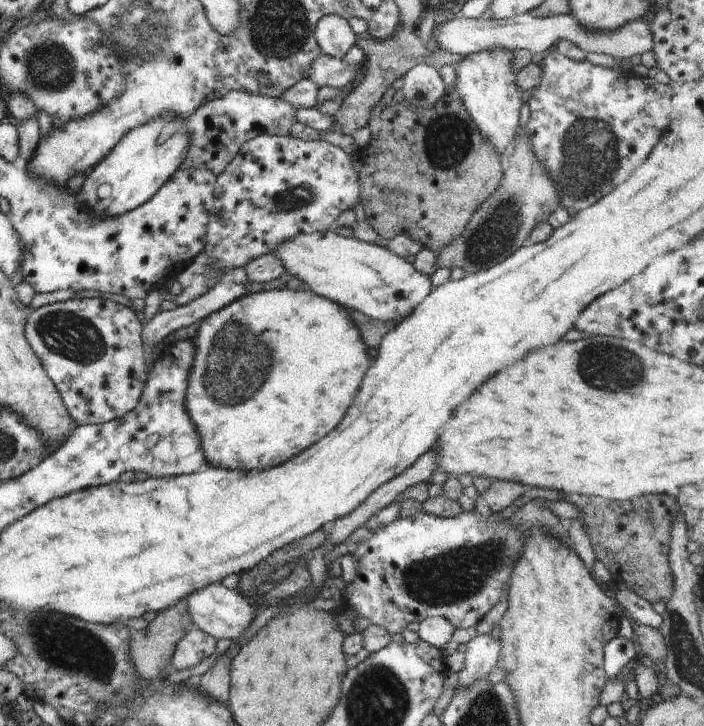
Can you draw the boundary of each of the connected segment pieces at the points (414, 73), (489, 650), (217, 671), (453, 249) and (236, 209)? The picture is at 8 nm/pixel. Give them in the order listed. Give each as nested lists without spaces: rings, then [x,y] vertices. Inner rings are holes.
[[[419,62],[401,77],[402,92],[412,106],[434,106],[447,92],[439,71],[433,66]]]
[[[491,634],[474,636],[467,643],[465,666],[458,674],[459,686],[468,688],[476,680],[486,680],[490,670],[498,666],[501,652],[501,638],[494,638]]]
[[[227,652],[220,656],[214,666],[203,674],[197,685],[200,694],[206,694],[222,704],[229,702],[229,688],[231,684],[230,669],[231,659],[227,657]]]
[[[522,132],[513,140],[514,153],[508,160],[508,169],[498,188],[482,203],[471,217],[461,237],[452,240],[438,253],[437,268],[462,268],[465,274],[474,274],[478,269],[490,268],[512,256],[522,248],[530,233],[540,222],[547,222],[549,216],[561,206],[557,187],[536,160],[530,146],[529,134]]]
[[[260,134],[247,140],[224,172],[217,176],[203,252],[216,260],[216,268],[228,279],[236,268],[245,268],[252,260],[274,253],[282,242],[292,240],[298,234],[326,232],[342,212],[354,211],[361,204],[362,186],[358,173],[351,156],[325,140],[305,141],[289,134]]]

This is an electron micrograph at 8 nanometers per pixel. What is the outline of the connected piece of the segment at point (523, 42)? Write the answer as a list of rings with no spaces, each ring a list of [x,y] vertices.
[[[530,13],[518,14],[506,19],[492,19],[489,15],[477,19],[458,16],[435,26],[432,36],[436,38],[440,49],[461,57],[484,50],[490,52],[496,48],[512,51],[526,49],[533,55],[542,54],[546,49],[558,44],[560,40],[567,40],[587,53],[610,54],[615,58],[632,58],[632,56],[640,56],[644,52],[653,50],[653,36],[645,18],[632,20],[616,30],[596,32],[588,26],[582,26],[574,16],[570,16],[570,13],[566,16],[556,16],[556,18],[534,17]]]

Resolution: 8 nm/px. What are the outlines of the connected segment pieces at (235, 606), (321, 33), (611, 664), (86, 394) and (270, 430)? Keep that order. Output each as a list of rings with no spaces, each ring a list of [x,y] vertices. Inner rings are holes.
[[[212,583],[206,588],[192,593],[183,600],[190,612],[193,623],[215,639],[228,638],[235,640],[250,626],[259,611],[252,606],[236,589],[228,589],[222,583]]]
[[[324,15],[316,23],[314,31],[318,51],[325,55],[342,59],[356,45],[355,35],[348,21],[338,15]]]
[[[614,636],[604,647],[603,668],[608,681],[614,680],[620,675],[622,668],[630,662],[632,656],[639,654],[634,640],[624,636]]]
[[[73,298],[45,305],[33,311],[31,310],[30,314],[28,314],[28,320],[26,320],[24,334],[26,340],[28,340],[28,344],[30,344],[36,356],[40,359],[48,378],[50,378],[54,386],[56,386],[62,398],[62,402],[64,402],[64,406],[66,406],[66,410],[68,410],[68,414],[72,416],[72,420],[78,425],[99,425],[122,418],[124,415],[128,414],[128,412],[134,410],[138,404],[139,397],[147,381],[147,373],[149,372],[146,360],[144,360],[144,346],[141,338],[142,329],[143,326],[140,323],[140,319],[138,319],[137,313],[132,311],[126,304],[112,300],[104,300],[102,298]]]
[[[274,289],[241,296],[228,306],[204,318],[193,341],[196,346],[194,362],[192,370],[190,370],[184,402],[188,406],[191,421],[199,432],[202,450],[204,450],[208,464],[230,470],[248,472],[248,470],[266,470],[272,466],[284,464],[288,459],[300,454],[304,448],[307,449],[320,438],[324,438],[344,418],[348,406],[354,402],[354,398],[358,394],[358,388],[360,388],[362,378],[368,368],[368,356],[366,356],[368,346],[362,340],[358,328],[350,318],[349,309],[328,298],[318,296],[311,290]]]

